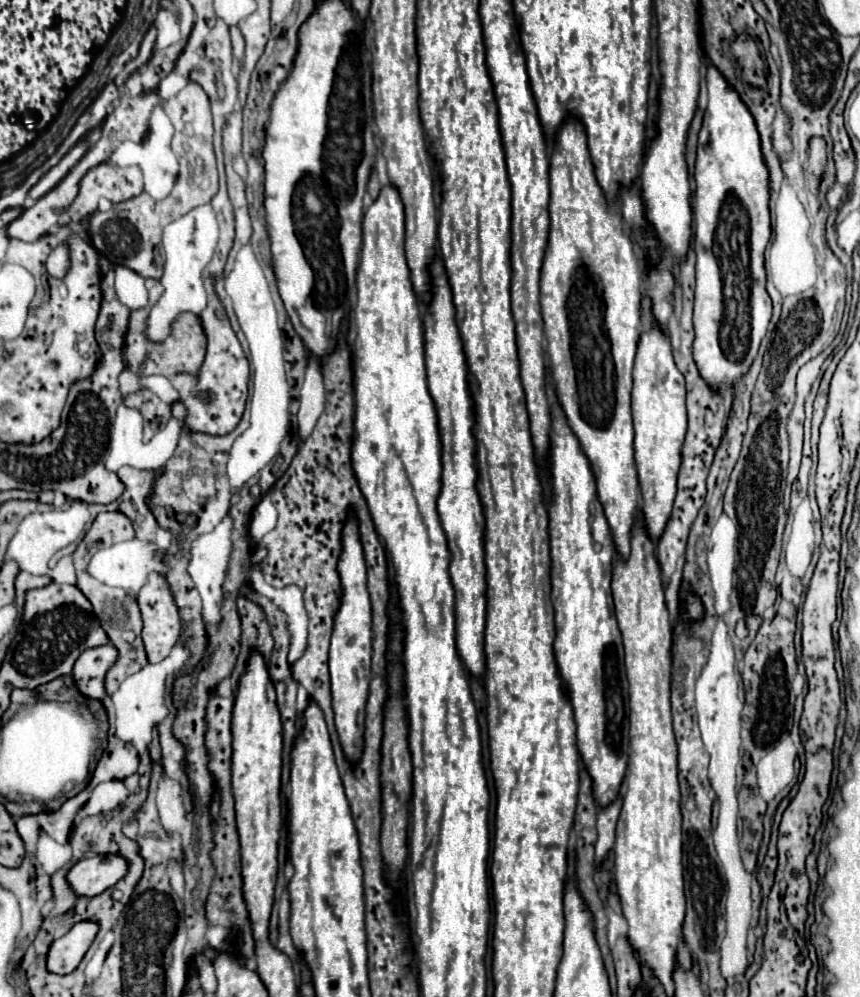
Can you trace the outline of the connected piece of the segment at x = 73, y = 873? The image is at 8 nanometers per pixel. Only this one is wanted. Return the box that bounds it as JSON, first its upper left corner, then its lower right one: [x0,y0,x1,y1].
[67,856,125,896]

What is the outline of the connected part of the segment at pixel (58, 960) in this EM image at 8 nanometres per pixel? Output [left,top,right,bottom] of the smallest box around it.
[47,922,99,976]

